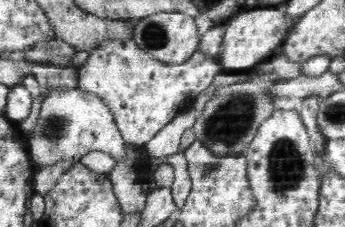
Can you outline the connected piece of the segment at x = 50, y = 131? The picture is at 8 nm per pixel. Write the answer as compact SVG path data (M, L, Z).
M52 88L42 96L36 126L25 136L33 164L39 172L56 166L80 164L88 154L103 152L117 161L125 156L124 140L116 123L115 112L98 94L80 88Z

